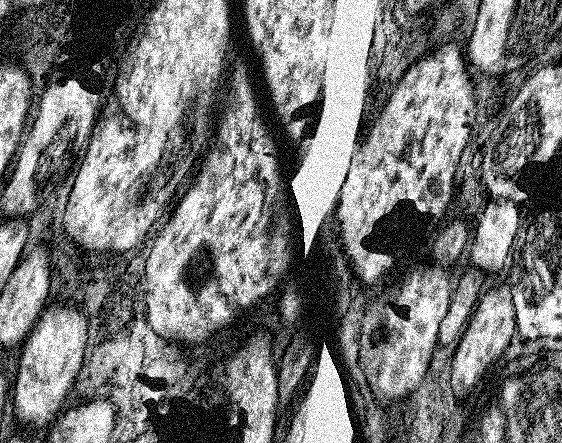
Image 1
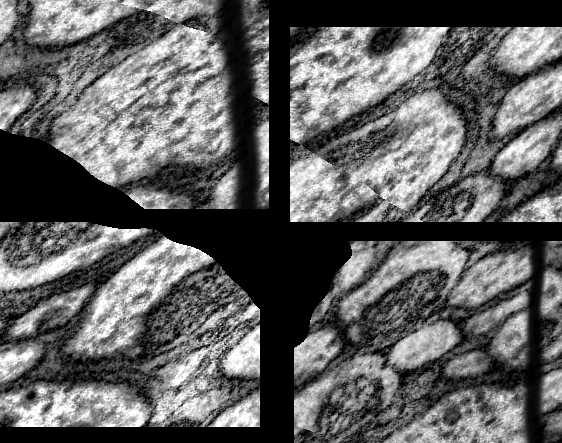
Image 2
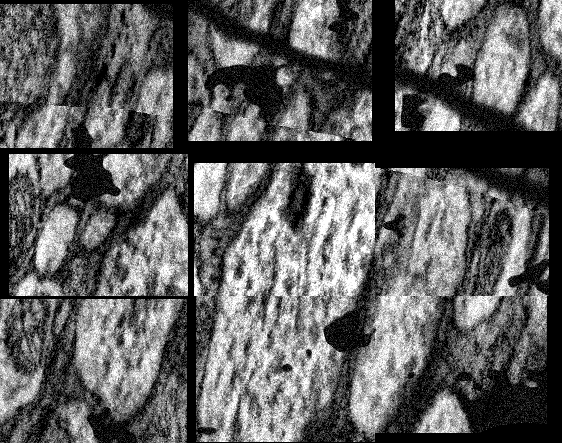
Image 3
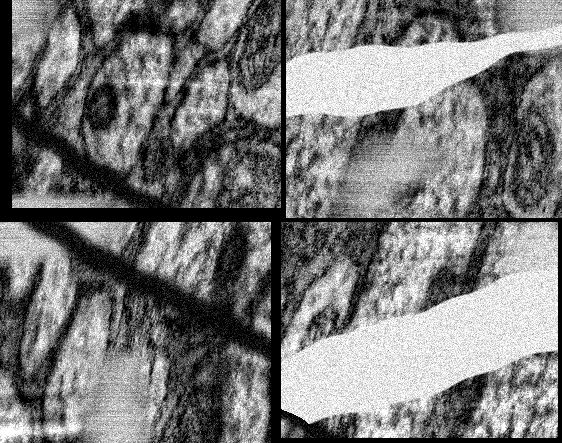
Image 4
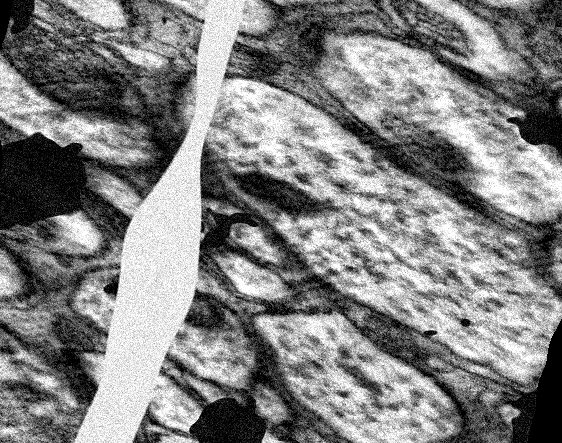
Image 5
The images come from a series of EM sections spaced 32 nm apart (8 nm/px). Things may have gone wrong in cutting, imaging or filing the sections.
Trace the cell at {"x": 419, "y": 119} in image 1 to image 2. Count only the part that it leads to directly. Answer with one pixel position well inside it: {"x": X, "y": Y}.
{"x": 480, "y": 437}

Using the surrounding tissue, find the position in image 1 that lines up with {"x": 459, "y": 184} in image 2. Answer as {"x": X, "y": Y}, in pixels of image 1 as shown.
{"x": 52, "y": 184}

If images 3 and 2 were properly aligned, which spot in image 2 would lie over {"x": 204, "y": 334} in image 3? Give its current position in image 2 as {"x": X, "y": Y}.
{"x": 154, "y": 32}

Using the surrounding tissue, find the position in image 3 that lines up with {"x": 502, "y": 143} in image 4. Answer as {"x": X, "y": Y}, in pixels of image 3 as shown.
{"x": 57, "y": 344}

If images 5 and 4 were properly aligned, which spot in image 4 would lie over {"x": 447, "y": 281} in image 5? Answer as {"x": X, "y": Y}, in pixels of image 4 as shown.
{"x": 293, "y": 42}

